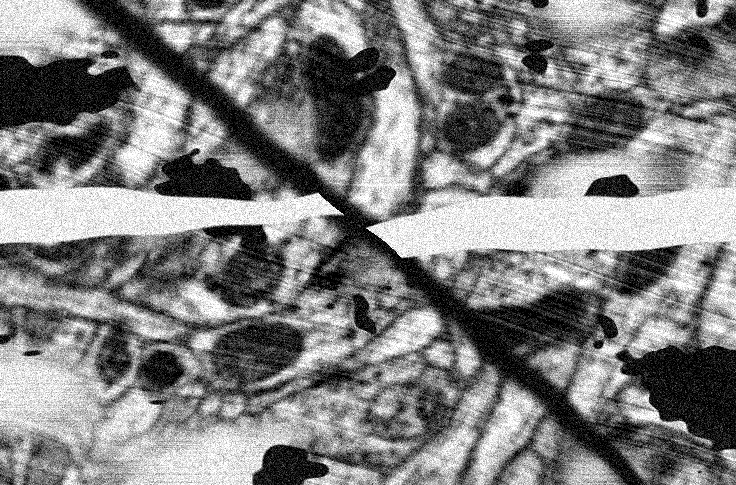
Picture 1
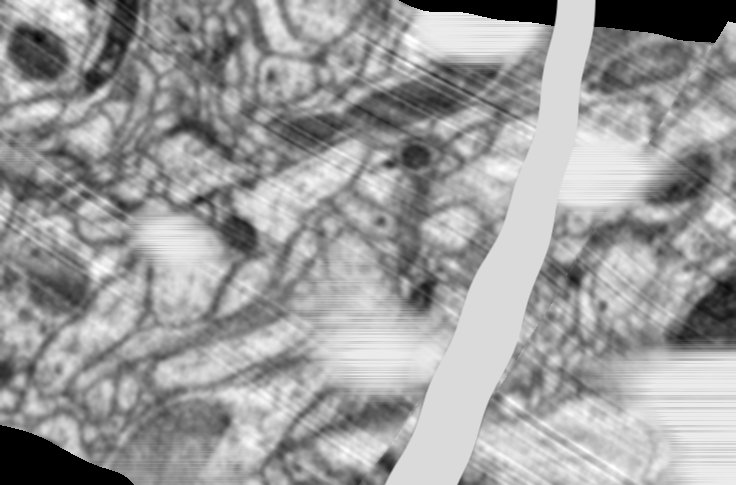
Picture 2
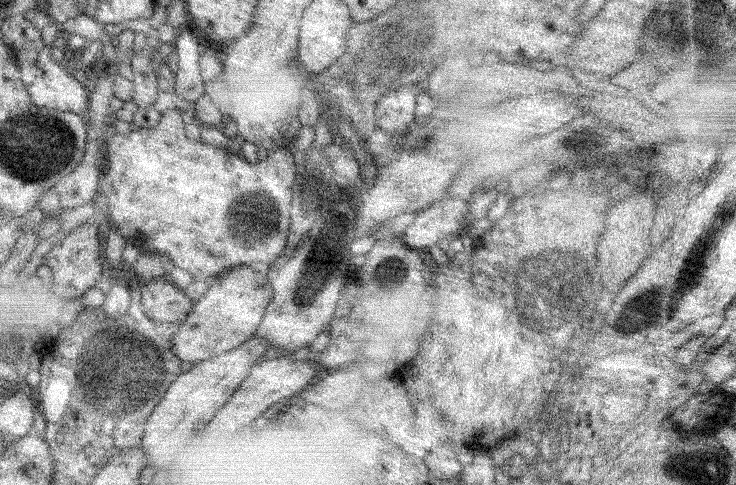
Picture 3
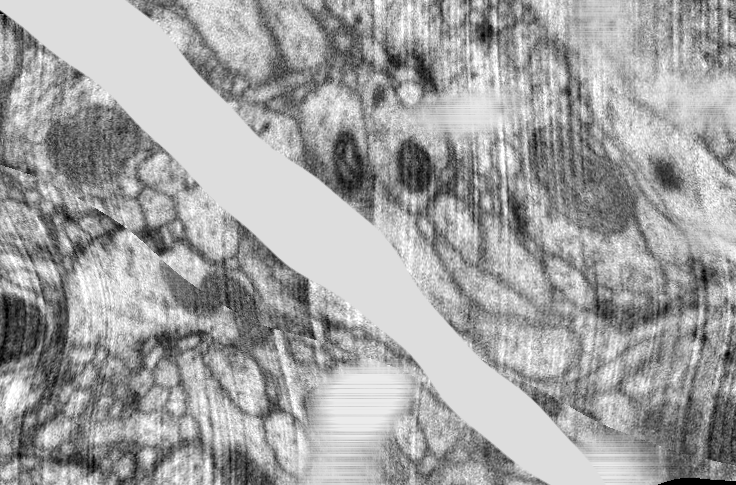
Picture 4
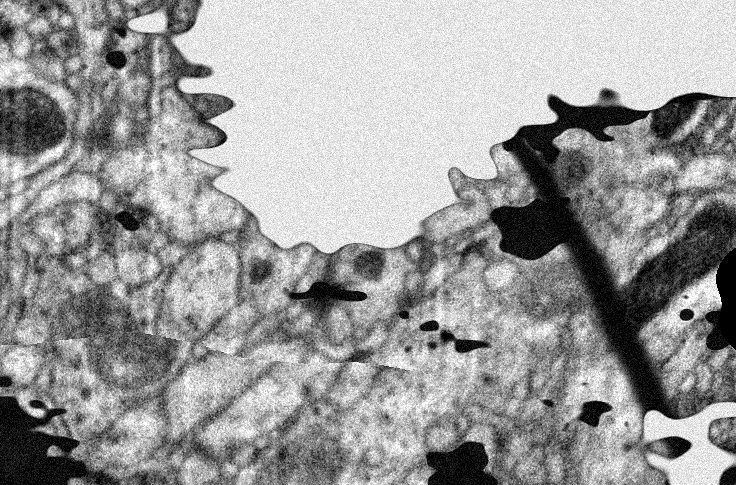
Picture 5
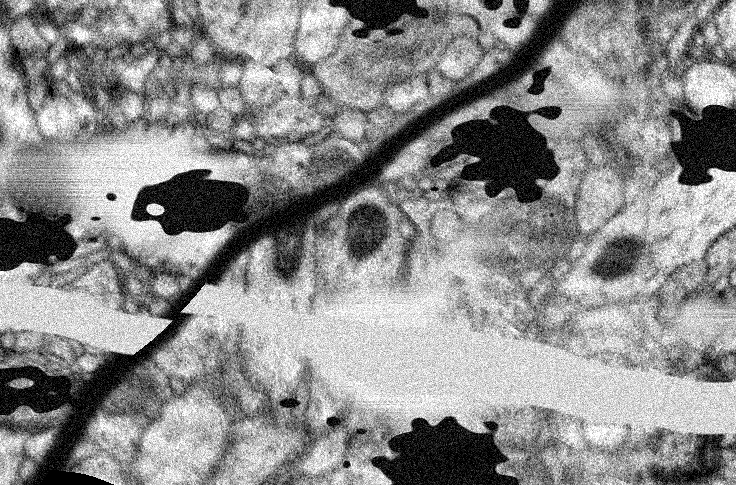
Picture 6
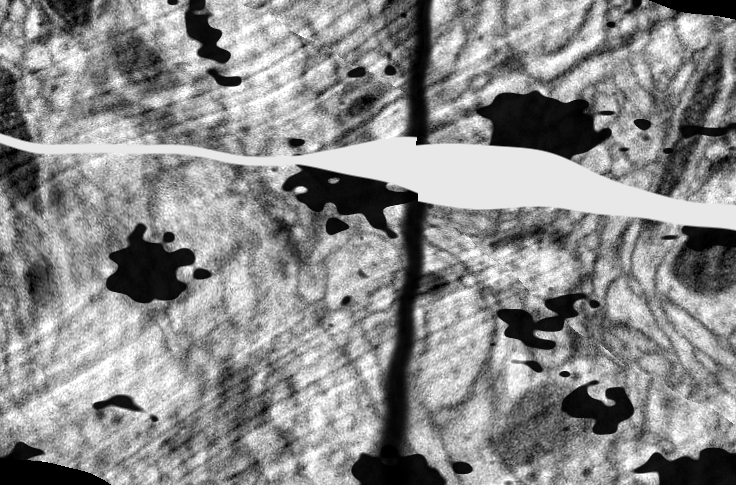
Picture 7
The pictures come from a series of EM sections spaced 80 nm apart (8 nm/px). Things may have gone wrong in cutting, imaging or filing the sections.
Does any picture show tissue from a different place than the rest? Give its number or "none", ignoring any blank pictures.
1

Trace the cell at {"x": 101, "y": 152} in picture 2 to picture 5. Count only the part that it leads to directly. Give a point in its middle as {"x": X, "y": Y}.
{"x": 77, "y": 185}

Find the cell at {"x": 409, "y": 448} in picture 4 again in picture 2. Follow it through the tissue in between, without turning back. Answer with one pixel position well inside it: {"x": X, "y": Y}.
{"x": 470, "y": 142}

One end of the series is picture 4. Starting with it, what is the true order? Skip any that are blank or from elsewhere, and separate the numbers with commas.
4, 6, 3, 5, 7, 2

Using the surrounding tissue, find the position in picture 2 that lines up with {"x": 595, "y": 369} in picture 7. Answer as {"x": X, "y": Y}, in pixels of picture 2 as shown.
{"x": 44, "y": 214}

